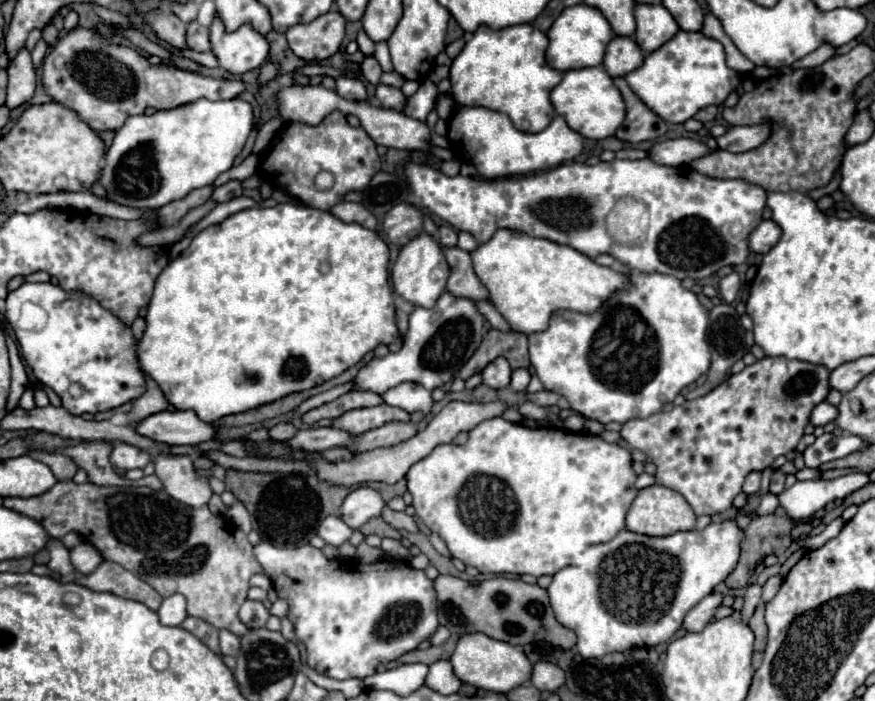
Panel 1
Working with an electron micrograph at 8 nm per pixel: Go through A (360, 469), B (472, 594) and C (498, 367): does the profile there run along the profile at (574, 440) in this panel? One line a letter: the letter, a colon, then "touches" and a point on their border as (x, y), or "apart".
A: touches (426, 455)
B: touches (499, 575)
C: apart

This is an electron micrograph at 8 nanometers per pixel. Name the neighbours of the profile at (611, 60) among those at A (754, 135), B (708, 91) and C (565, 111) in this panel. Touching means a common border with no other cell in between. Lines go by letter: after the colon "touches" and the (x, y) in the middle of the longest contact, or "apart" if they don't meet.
A: apart
B: touches (638, 67)
C: touches (606, 72)

